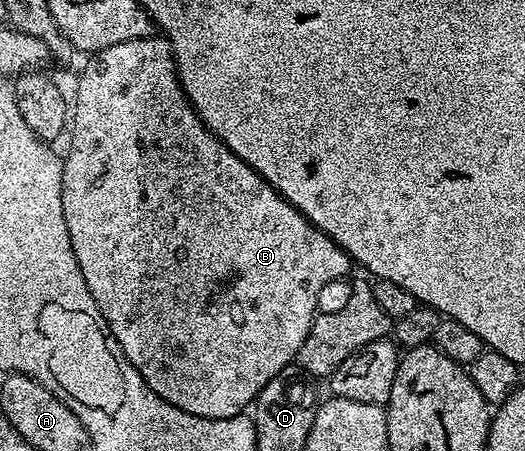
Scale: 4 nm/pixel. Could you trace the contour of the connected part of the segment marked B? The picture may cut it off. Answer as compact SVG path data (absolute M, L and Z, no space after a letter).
M165 37L120 41L118 45L108 45L103 51L93 52L87 59L90 60L83 65L82 72L78 75L78 88L74 91L74 99L72 95L72 130L70 131L72 149L62 165L64 225L68 225L68 237L72 241L72 253L76 253L76 261L80 265L80 273L84 273L84 285L88 285L88 293L92 293L94 303L100 309L102 316L106 318L106 326L109 327L111 333L116 337L124 357L142 374L147 385L164 401L176 405L176 409L184 409L184 413L192 413L196 417L208 417L209 419L236 417L247 410L246 406L249 408L257 400L264 387L281 370L284 370L285 367L297 360L300 353L300 345L304 345L304 337L308 337L308 329L314 324L315 314L319 310L318 298L321 297L322 290L333 279L338 279L341 275L348 274L350 267L352 268L352 260L343 247L338 245L336 241L332 241L332 237L328 237L320 228L308 222L275 187L268 185L268 181L264 181L264 177L260 177L260 173L256 173L244 161L240 161L240 157L236 157L236 153L232 153L232 149L228 149L228 145L224 145L224 141L217 139L208 130L204 125L204 121L198 116L196 109L190 103L190 99L184 93L182 83L178 79L178 67L174 63L174 54L170 48L169 41Z

